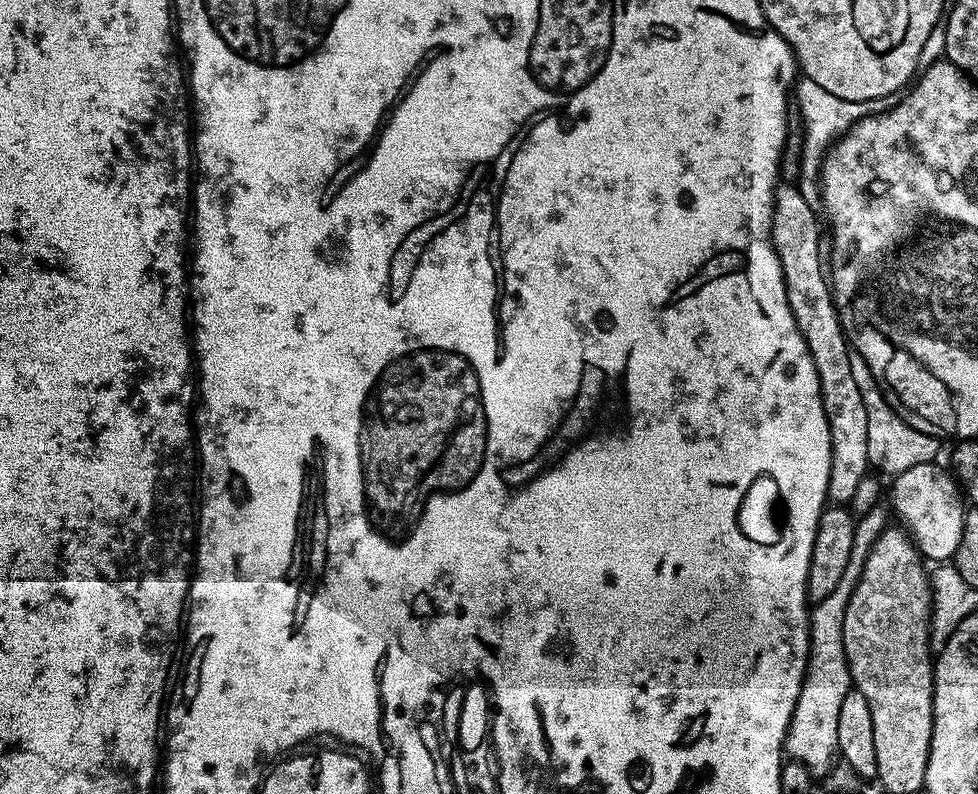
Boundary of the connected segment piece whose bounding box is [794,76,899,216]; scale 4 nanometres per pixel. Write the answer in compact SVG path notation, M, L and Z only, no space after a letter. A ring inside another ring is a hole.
M804 76L795 83L794 99L800 104L805 128L801 172L796 185L802 198L806 199L810 208L818 216L824 212L824 200L816 194L815 186L819 181L820 168L823 167L823 160L827 156L828 149L862 118L876 116L878 113L892 109L897 104L899 95L892 93L882 98L864 100L837 98L830 93L830 90L823 89L818 82Z

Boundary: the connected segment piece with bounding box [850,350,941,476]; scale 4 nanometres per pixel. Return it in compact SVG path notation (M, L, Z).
M855 350L851 351L850 368L854 382L857 383L858 390L862 393L862 400L865 403L867 460L869 465L883 475L895 476L902 470L908 470L913 466L933 463L940 452L941 441L937 437L922 434L916 430L892 404L892 407L890 406L864 356L858 355Z

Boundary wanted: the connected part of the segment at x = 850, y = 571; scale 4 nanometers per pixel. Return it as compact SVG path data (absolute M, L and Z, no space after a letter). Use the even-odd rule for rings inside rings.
M877 506L874 510L870 510L870 514L856 520L854 546L850 550L850 562L846 566L846 574L842 574L842 582L838 582L834 594L815 601L810 612L812 649L808 655L808 673L804 675L804 685L798 694L794 714L790 718L790 726L784 739L784 751L791 759L806 765L809 772L816 778L826 775L831 770L832 763L837 763L840 751L838 713L846 694L854 688L842 642L842 622L846 614L848 599L852 597L852 591L860 581L864 563L868 555L872 553L874 542L879 538L880 533L889 527L889 524L890 512L884 506Z

